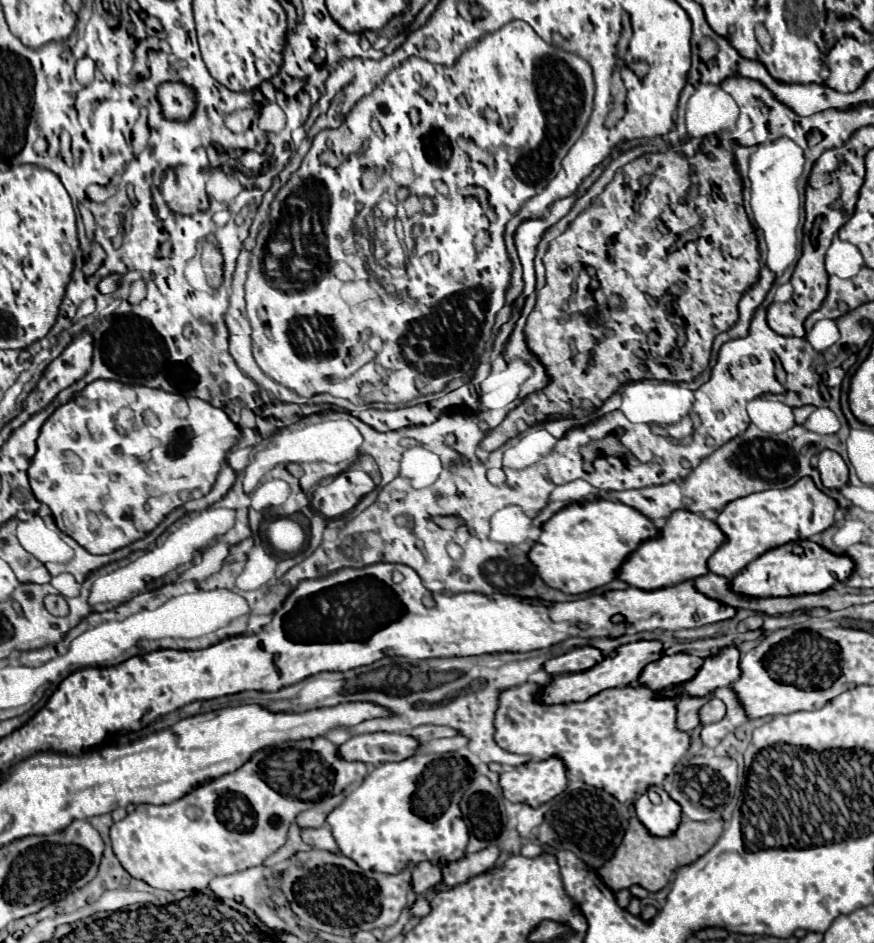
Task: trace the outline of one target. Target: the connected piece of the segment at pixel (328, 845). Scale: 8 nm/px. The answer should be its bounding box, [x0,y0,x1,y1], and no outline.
[302,828,338,852]

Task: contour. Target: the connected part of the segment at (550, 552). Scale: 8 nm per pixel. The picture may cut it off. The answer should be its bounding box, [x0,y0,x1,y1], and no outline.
[530,500,660,594]

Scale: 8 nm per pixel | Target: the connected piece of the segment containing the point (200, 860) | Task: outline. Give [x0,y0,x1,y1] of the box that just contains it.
[110,738,366,892]

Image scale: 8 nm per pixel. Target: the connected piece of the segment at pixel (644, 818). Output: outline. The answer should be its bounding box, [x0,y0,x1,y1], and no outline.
[634,790,682,836]

